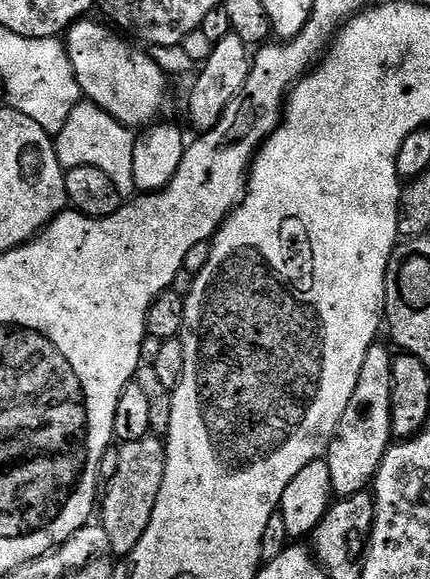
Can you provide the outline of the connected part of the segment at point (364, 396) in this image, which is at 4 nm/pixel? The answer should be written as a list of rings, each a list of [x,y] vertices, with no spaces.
[[[383,342],[372,344],[366,362],[362,362],[362,374],[358,374],[358,386],[354,386],[354,398],[350,398],[350,406],[346,406],[346,414],[342,414],[342,422],[336,431],[336,439],[329,446],[326,459],[330,466],[330,482],[332,491],[337,497],[353,496],[365,491],[376,478],[376,471],[382,458],[388,453],[393,443],[392,415],[390,414],[390,394],[392,393],[393,353],[388,353],[389,345]]]

